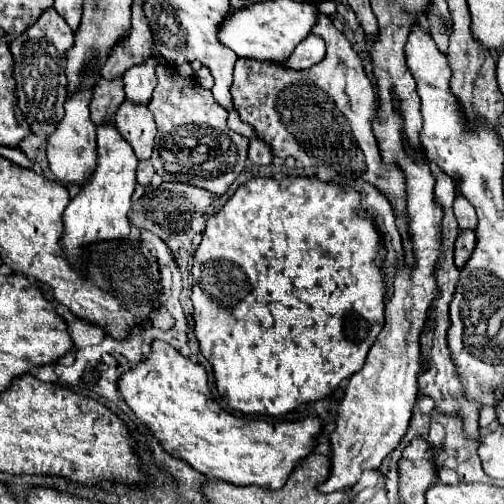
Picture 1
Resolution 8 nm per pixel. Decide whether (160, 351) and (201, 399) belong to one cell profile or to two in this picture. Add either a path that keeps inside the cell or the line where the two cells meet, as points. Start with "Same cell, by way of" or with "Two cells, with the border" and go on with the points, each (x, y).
Same cell, by way of (170, 377), (190, 402)

